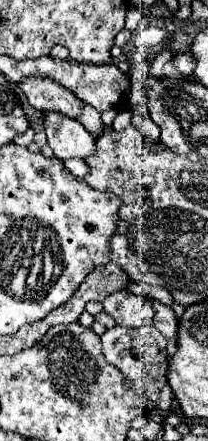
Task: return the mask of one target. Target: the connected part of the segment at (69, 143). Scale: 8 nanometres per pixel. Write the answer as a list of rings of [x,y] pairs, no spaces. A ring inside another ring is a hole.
[[[46,112],[44,128],[48,136],[48,146],[60,160],[86,158],[96,148],[96,138],[74,118],[58,112]]]

